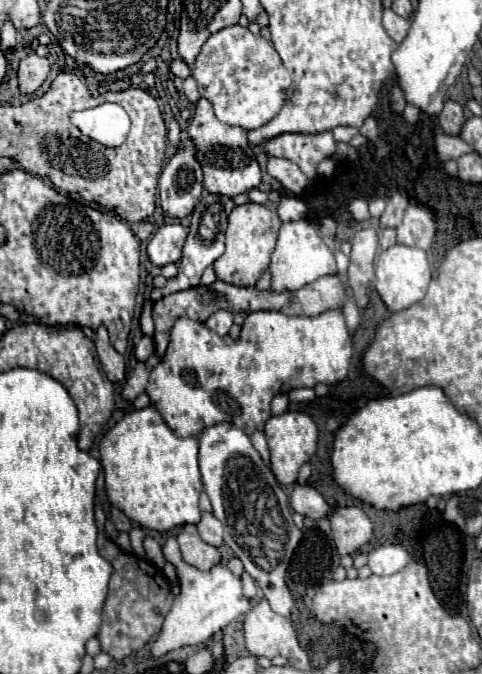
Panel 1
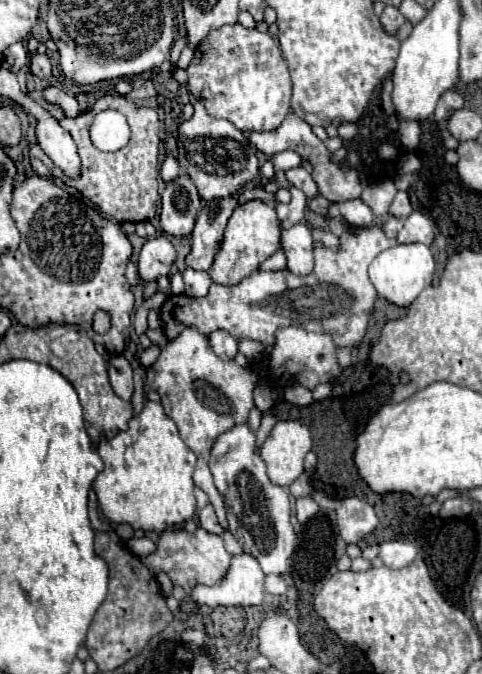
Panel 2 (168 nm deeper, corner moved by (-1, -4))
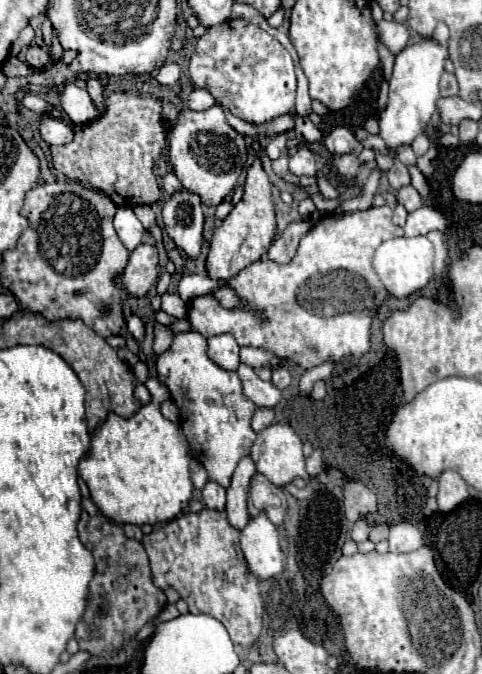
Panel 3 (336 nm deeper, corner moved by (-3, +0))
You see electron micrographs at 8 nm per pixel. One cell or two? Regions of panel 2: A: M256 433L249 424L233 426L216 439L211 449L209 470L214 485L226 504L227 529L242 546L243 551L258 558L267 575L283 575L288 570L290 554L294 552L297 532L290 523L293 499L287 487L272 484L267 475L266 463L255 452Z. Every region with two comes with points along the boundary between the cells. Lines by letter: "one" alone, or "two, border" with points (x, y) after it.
A: one

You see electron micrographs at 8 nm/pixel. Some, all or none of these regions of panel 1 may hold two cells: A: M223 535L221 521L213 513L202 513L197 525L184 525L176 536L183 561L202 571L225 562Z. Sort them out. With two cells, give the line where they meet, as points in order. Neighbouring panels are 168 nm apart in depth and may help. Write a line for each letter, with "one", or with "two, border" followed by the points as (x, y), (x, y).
A: two, border (196, 525), (199, 536), (204, 541), (222, 550)

